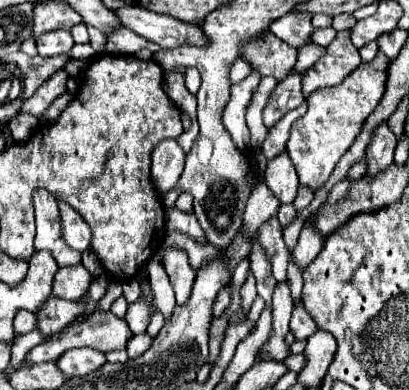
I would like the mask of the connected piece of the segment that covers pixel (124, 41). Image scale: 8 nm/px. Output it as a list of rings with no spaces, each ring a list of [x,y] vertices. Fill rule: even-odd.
[[[126,27],[116,31],[114,35],[110,35],[108,43],[106,43],[106,53],[116,53],[116,55],[134,55],[142,49],[148,49],[152,55],[162,51],[160,45],[156,45],[148,39],[142,39],[140,35],[134,35],[134,31],[130,31]]]

